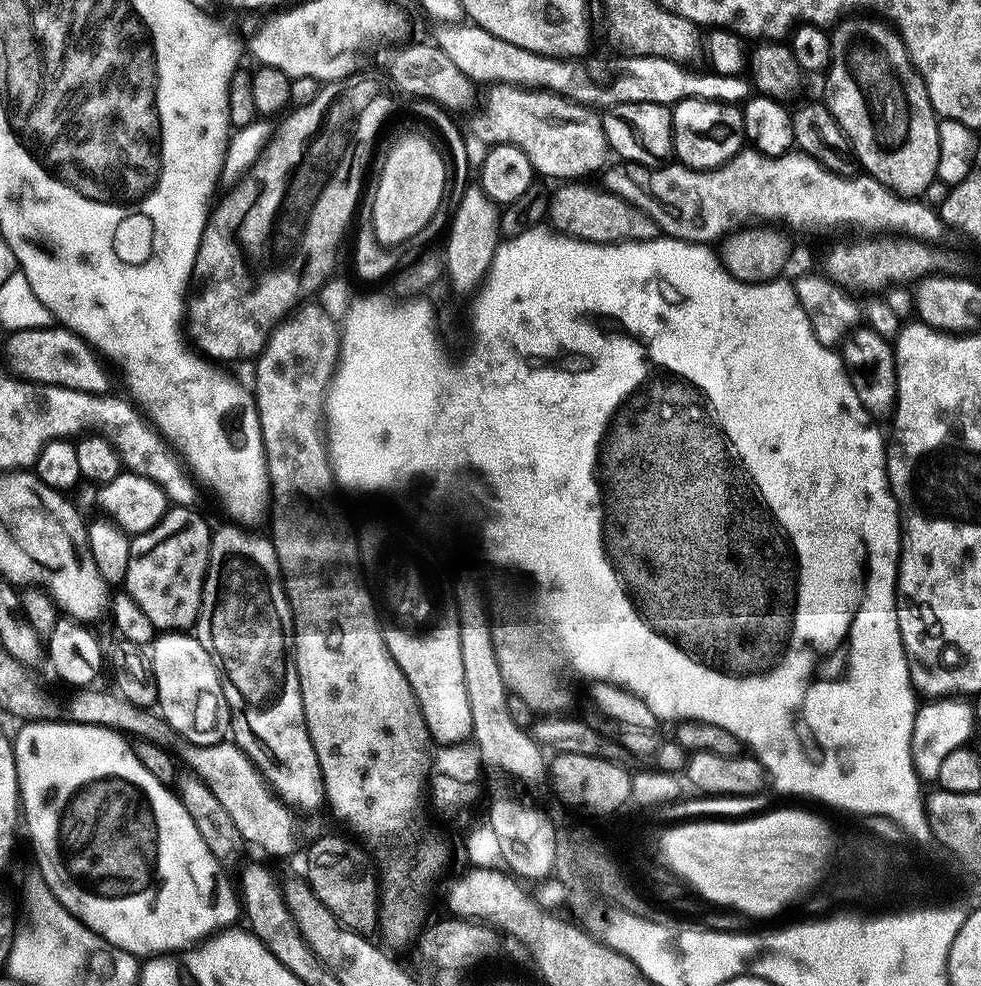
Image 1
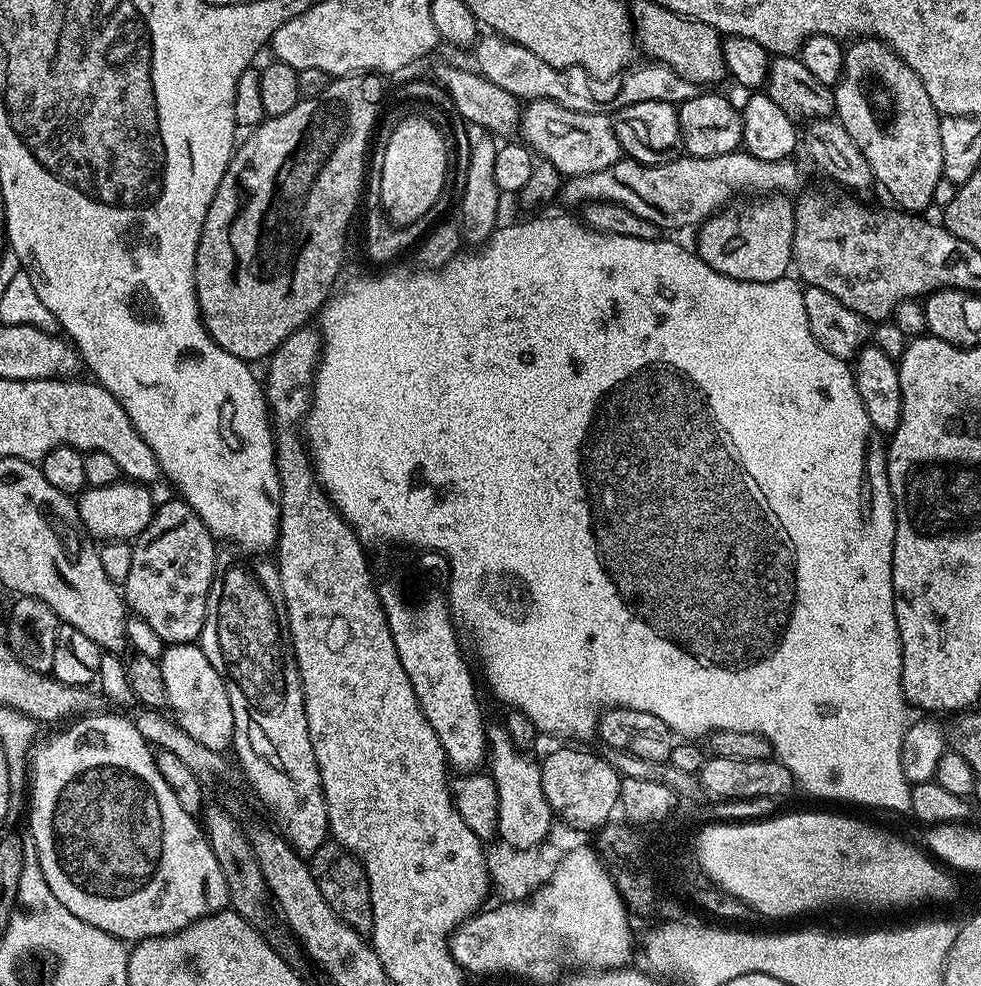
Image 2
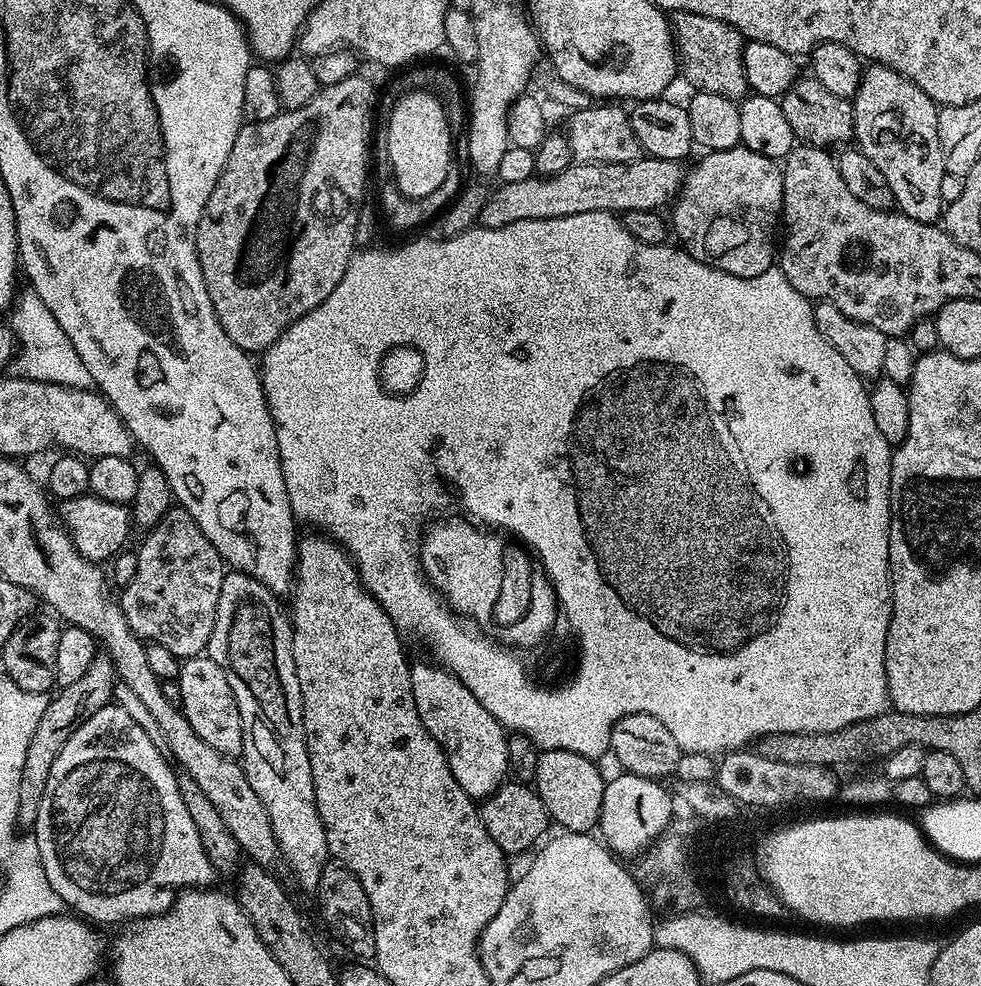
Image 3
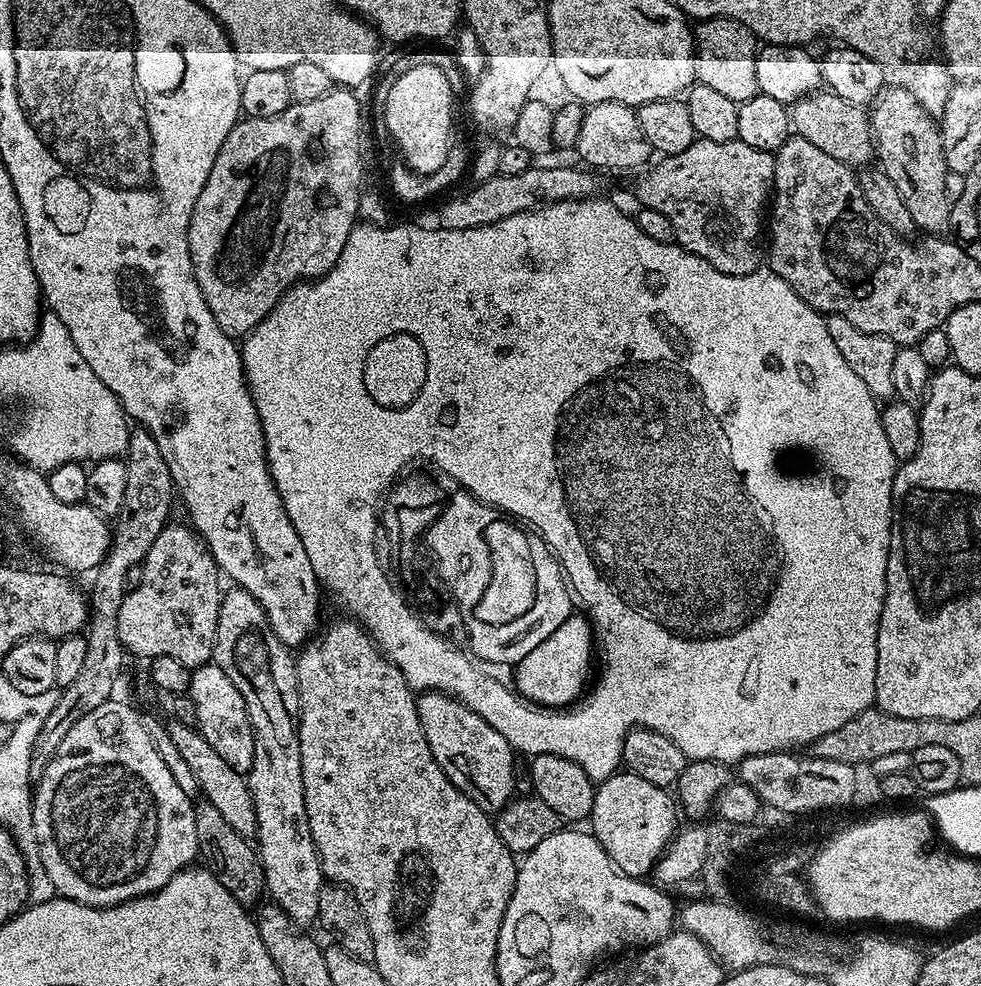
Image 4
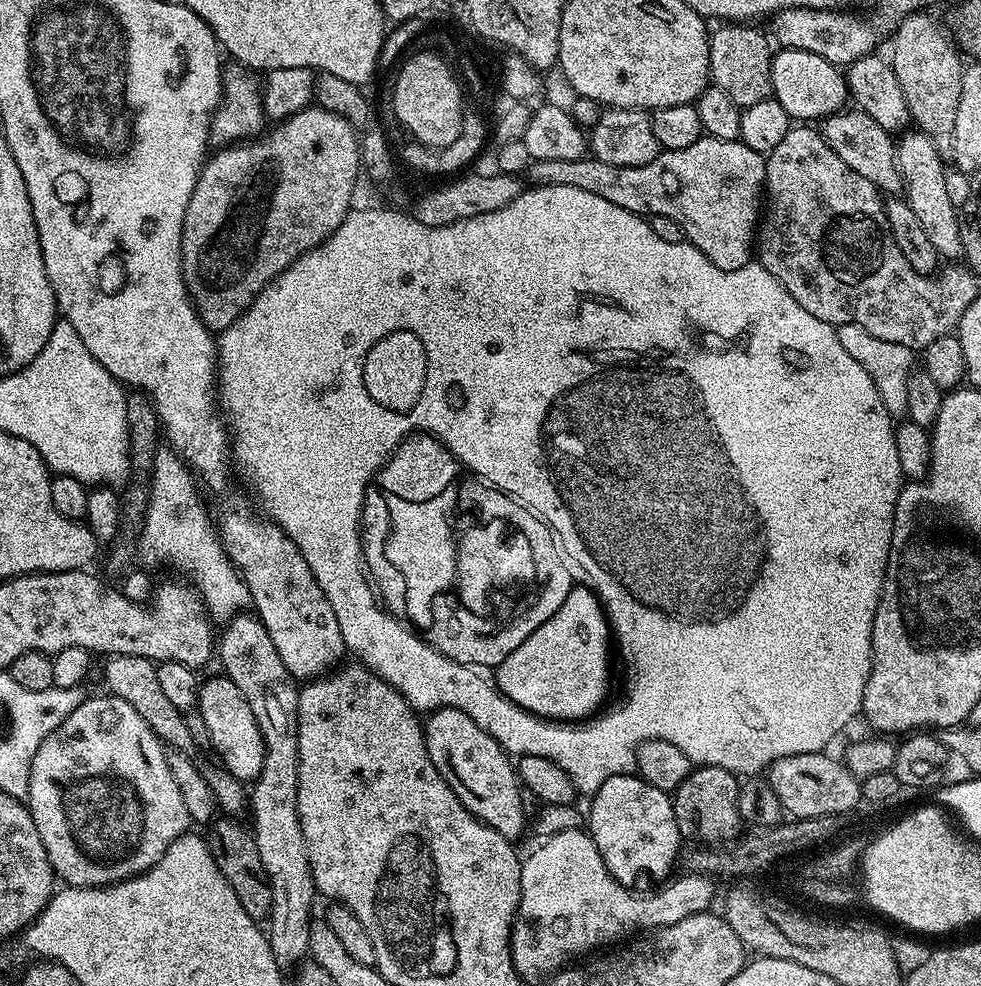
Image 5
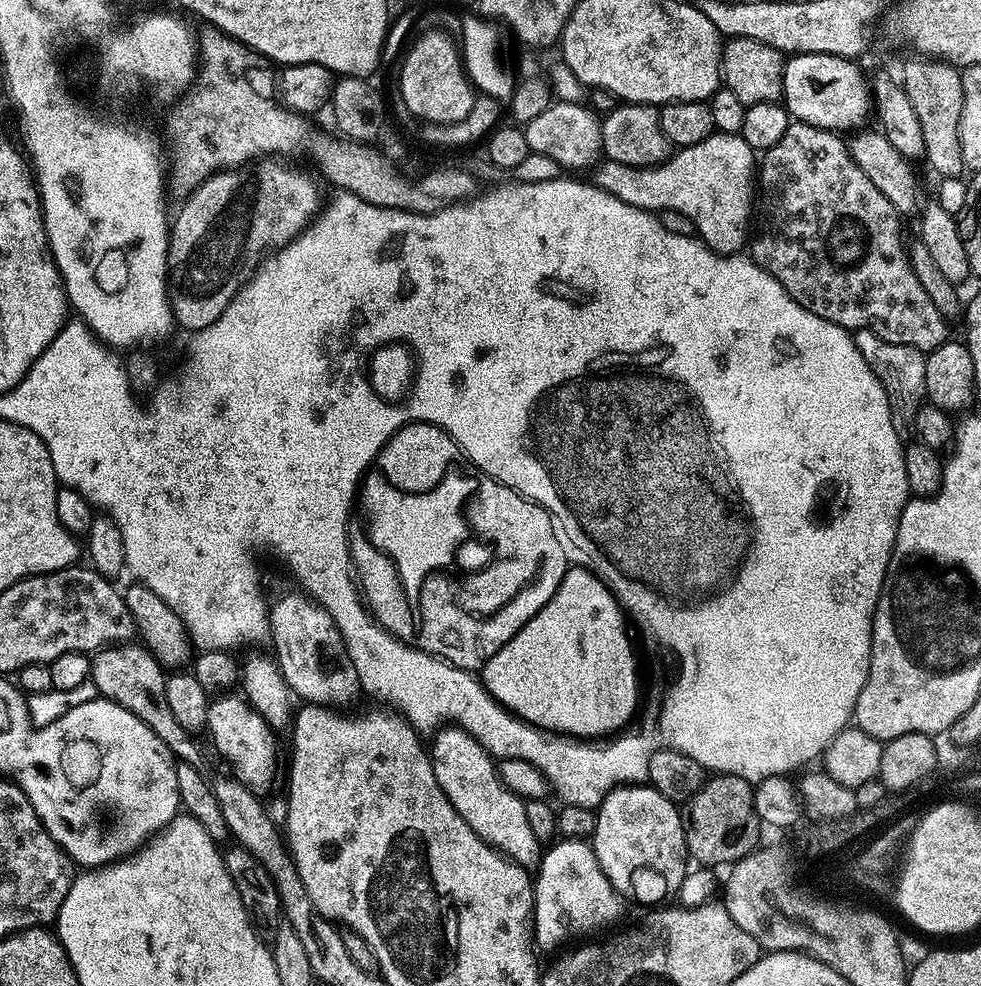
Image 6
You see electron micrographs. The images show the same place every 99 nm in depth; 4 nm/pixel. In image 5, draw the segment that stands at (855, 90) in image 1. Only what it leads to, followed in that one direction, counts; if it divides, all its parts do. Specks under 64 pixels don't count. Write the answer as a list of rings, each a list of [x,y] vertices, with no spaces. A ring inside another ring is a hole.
[[[908,130],[895,141],[896,165],[900,171],[902,192],[908,201],[910,210],[914,210],[922,230],[926,230],[934,250],[945,261],[960,260],[964,255],[960,237],[960,217],[958,210],[950,204],[946,195],[944,177],[946,165],[940,157],[941,149],[935,141],[919,130]]]

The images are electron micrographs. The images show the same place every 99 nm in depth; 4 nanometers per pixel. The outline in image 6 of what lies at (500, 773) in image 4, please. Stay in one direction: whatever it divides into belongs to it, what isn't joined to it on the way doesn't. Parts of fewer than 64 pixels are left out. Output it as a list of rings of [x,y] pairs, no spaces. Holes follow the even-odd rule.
[[[445,726],[431,737],[430,755],[434,766],[434,778],[442,786],[442,794],[450,798],[450,806],[462,814],[466,826],[482,838],[501,856],[529,870],[540,867],[542,843],[534,836],[526,819],[525,801],[515,796],[500,781],[496,772],[497,761],[488,755],[469,732],[455,726]]]

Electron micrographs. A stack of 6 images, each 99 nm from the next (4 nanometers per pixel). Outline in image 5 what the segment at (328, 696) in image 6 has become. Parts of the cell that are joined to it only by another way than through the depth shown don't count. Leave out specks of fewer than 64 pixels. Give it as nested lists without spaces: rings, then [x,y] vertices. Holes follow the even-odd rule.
[[[240,500],[226,501],[224,513],[221,514],[220,520],[218,519],[220,543],[223,544],[230,562],[246,582],[251,607],[253,609],[256,607],[255,615],[266,626],[266,634],[270,634],[270,642],[274,642],[274,650],[278,650],[278,658],[282,658],[282,666],[286,666],[286,670],[297,681],[312,682],[328,675],[345,659],[343,656],[346,656],[346,649],[342,630],[338,630],[334,606],[326,602],[326,594],[322,594],[322,586],[318,586],[298,546],[294,546],[292,539],[271,520],[260,516],[255,516]]]

